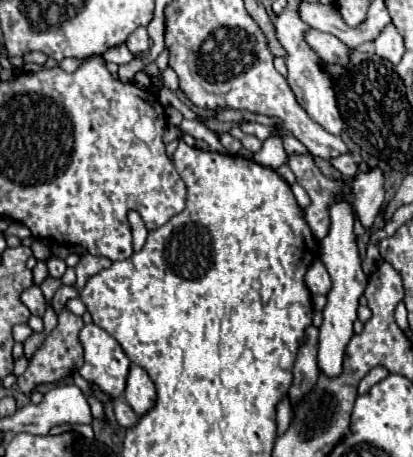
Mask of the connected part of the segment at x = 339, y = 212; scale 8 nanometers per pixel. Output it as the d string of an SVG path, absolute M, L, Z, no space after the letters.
M338 195L338 201L330 205L330 231L320 241L320 259L330 273L332 289L328 293L328 305L324 307L324 323L320 327L320 343L318 343L318 367L326 377L338 377L342 373L342 361L346 353L346 345L354 335L352 323L356 321L358 299L364 293L368 277L362 271L360 249L354 235L354 209L352 205Z

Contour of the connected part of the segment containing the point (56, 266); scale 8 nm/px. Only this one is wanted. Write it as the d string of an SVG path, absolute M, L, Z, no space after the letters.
M50 257L46 265L48 265L48 271L50 271L52 277L62 277L64 271L66 271L66 263L62 259L58 259L58 257Z

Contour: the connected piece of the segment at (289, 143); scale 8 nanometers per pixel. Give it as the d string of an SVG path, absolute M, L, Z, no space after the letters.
M292 135L284 137L284 149L288 155L292 155L292 153L298 153L298 155L308 153L308 149L306 149L306 147L296 139L296 137L292 137Z

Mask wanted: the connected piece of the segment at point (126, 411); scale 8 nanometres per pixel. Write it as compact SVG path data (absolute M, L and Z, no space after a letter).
M116 397L114 401L114 413L116 413L116 419L122 427L132 427L136 421L138 421L138 415L132 411L132 407L122 399L122 397Z

